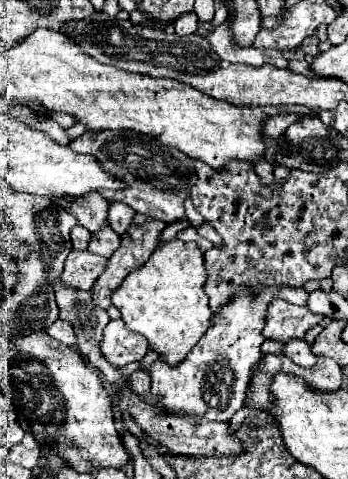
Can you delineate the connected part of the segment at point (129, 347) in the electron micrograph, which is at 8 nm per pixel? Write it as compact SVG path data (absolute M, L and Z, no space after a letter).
M114 319L106 325L100 351L114 367L124 367L132 361L140 361L148 351L146 337L126 329L122 319Z

